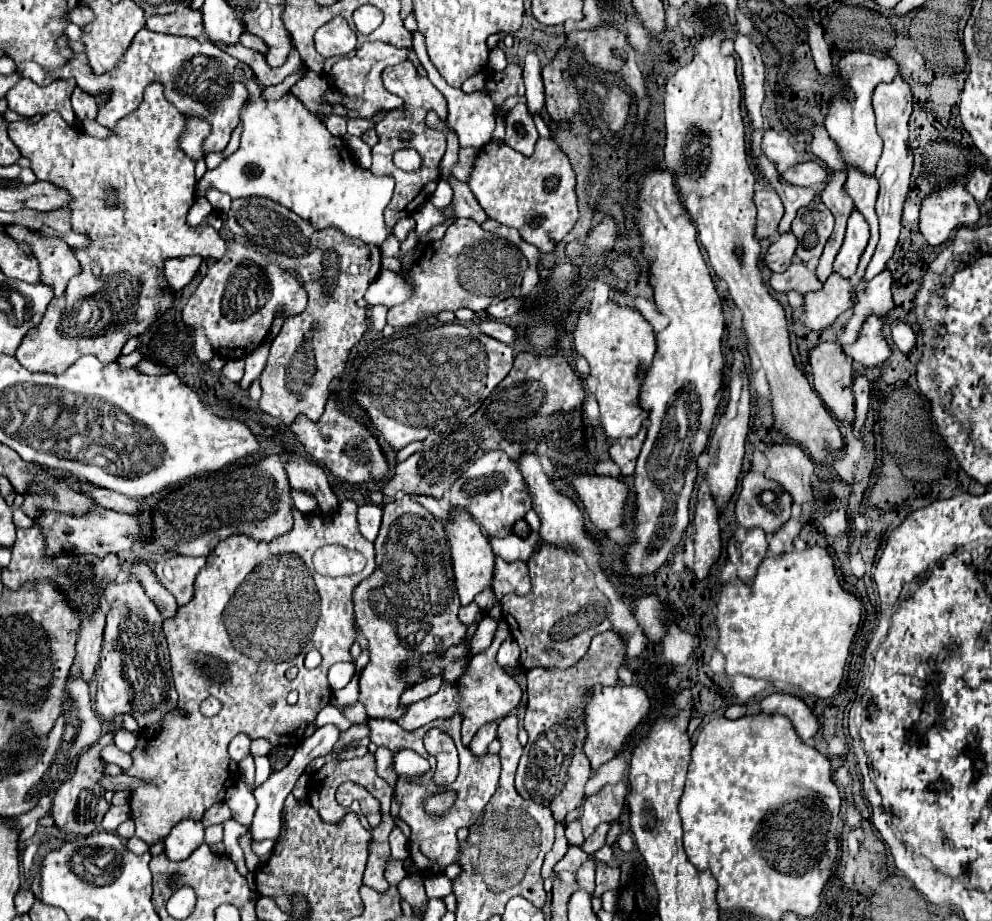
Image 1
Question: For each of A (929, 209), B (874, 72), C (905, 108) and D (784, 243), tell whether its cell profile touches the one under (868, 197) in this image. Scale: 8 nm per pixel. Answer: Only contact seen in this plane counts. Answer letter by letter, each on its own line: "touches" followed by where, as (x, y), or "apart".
A: apart
B: touches (861, 170)
C: touches (877, 224)
D: apart

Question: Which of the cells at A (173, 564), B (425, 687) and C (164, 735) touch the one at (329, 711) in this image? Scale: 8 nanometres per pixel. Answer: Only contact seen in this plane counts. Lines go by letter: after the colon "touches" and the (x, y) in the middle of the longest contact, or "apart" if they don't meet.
A: apart
B: apart
C: touches (315, 719)

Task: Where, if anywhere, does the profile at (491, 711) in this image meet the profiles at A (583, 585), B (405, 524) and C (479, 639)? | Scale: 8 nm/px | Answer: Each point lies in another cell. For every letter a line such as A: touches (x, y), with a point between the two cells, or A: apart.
A: touches (508, 626)
B: touches (401, 715)
C: touches (490, 642)

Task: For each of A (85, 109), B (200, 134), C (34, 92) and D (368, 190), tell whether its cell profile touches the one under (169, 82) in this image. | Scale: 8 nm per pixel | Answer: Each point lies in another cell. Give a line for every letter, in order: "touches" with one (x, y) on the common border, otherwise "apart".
A: touches (86, 91)
B: touches (210, 130)
C: touches (49, 83)
D: touches (246, 96)

